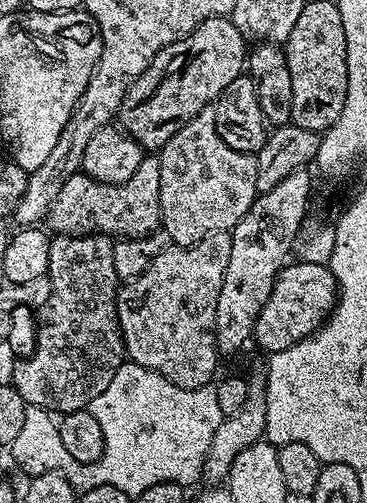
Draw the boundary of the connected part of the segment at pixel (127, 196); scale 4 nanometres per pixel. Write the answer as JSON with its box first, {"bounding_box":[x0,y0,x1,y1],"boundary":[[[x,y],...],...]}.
{"bounding_box":[45,155,161,238],"boundary":[[[144,155],[141,166],[137,166],[137,174],[133,174],[129,182],[120,184],[97,182],[82,170],[75,172],[73,178],[61,186],[61,194],[53,198],[45,224],[52,233],[60,236],[102,234],[126,238],[156,231],[161,224],[161,166],[158,155]]]}

